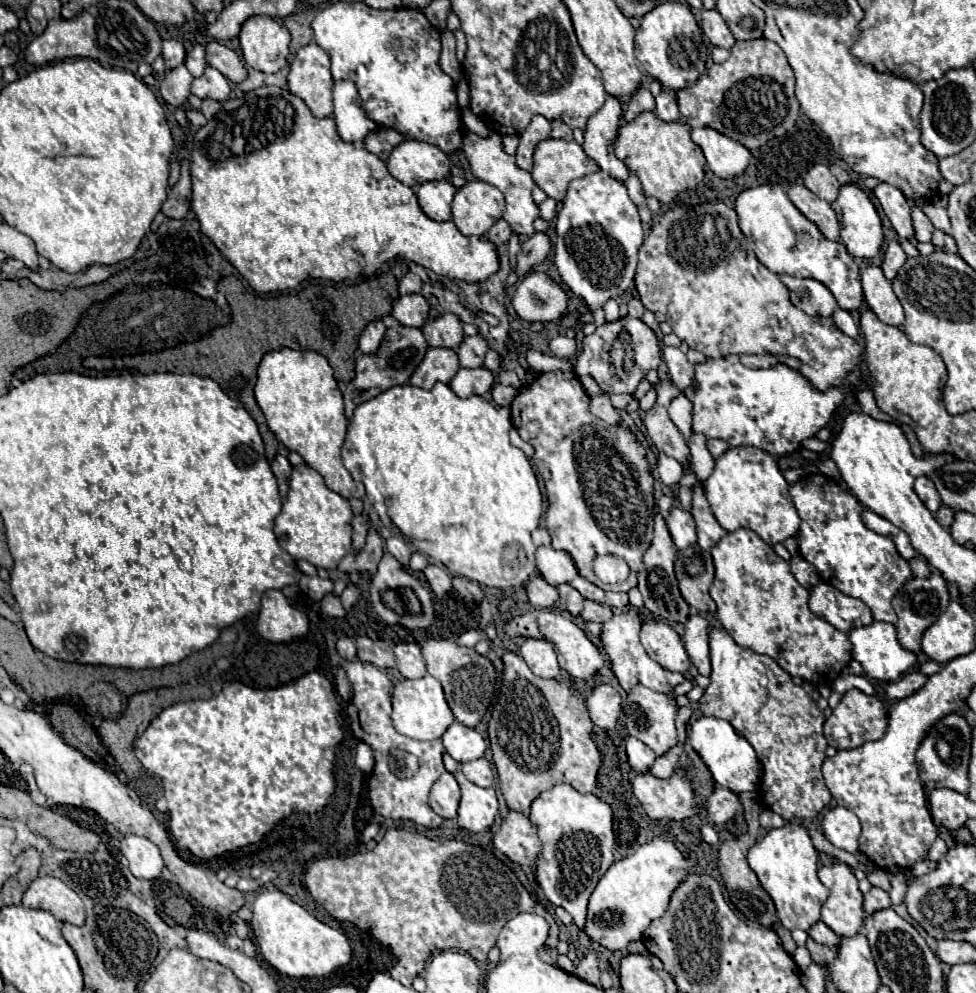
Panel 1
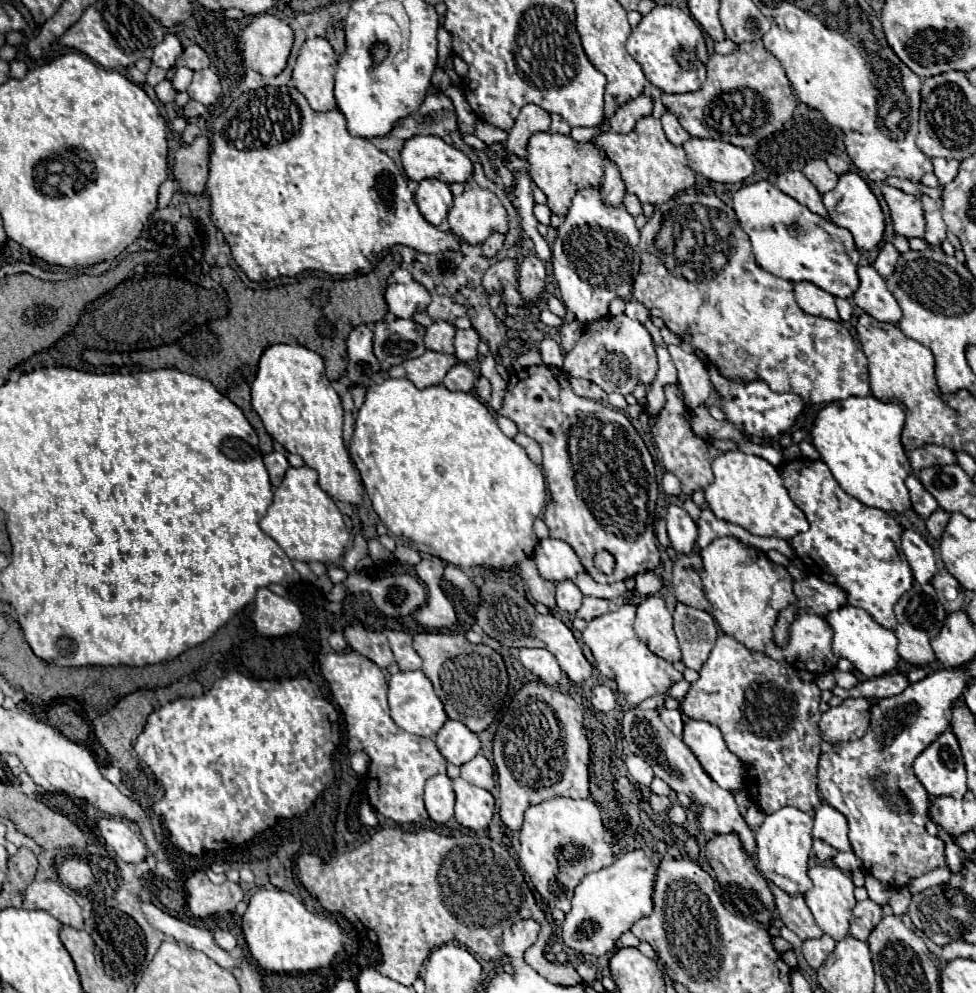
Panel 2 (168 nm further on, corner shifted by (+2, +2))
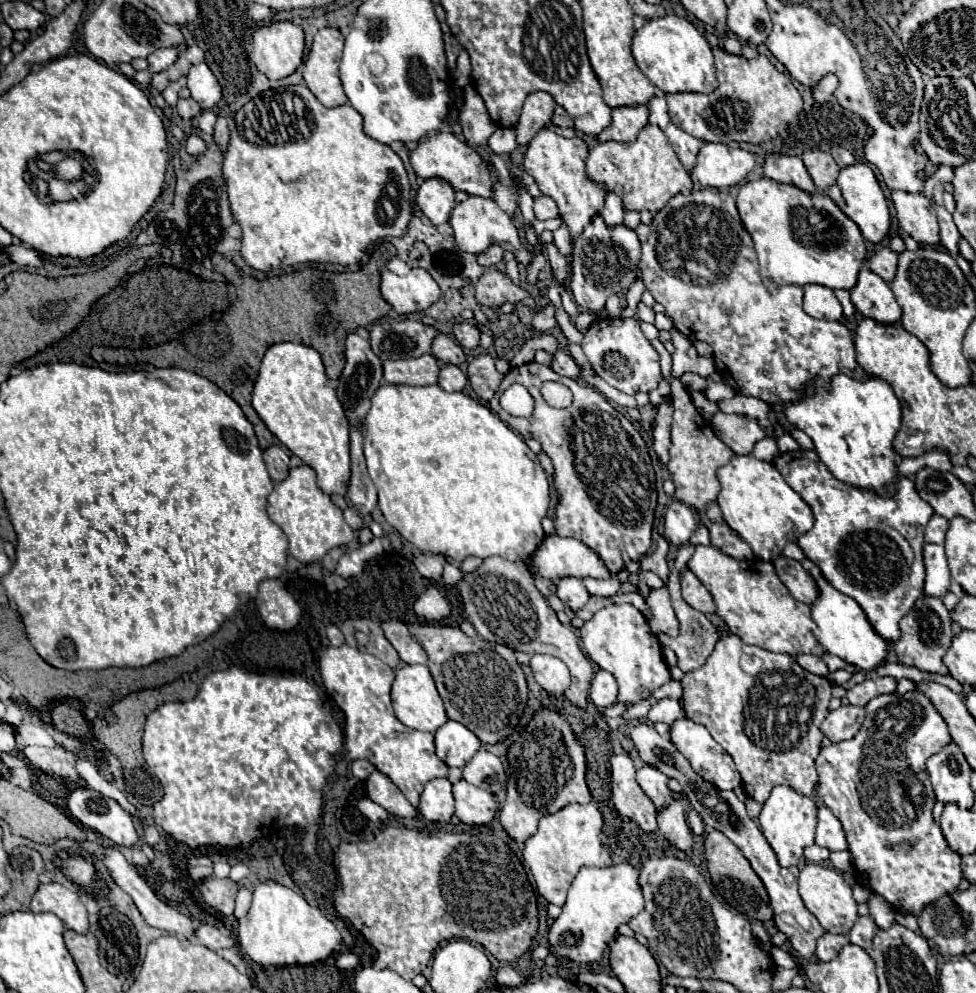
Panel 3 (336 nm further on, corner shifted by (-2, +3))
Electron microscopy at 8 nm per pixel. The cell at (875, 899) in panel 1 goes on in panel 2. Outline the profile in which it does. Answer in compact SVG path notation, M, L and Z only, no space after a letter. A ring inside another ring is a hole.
M872 900L858 902L850 918L850 936L864 942L870 936L870 930L874 930L874 926L878 926L878 922L882 920L882 914L884 910Z

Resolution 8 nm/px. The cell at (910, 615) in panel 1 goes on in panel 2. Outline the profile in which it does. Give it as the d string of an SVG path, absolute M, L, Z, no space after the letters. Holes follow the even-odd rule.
M914 584L912 590L908 590L902 600L898 602L898 606L894 608L896 618L898 618L898 626L894 630L896 638L898 638L898 654L904 662L912 664L912 666L930 666L932 662L936 662L934 652L930 648L930 638L938 636L944 620L946 620L946 612L944 606L940 604L936 590L932 588L932 584Z

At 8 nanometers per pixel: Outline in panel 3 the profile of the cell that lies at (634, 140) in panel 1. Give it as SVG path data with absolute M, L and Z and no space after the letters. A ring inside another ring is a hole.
M646 125L632 143L598 143L588 155L586 173L592 181L604 183L606 191L616 191L624 201L624 209L634 211L648 209L650 213L658 213L676 193L692 191L692 177L686 173L682 161L678 161L674 149L670 149L666 135L658 125Z

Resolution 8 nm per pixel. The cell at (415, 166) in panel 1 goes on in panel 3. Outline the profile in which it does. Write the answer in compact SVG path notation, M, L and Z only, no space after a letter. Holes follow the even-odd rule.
M438 131L436 135L420 139L418 147L410 151L410 165L418 177L446 179L456 191L466 191L468 195L480 195L480 197L490 197L492 193L494 183L490 181L490 171L486 161L482 161L482 157L472 147L456 139L450 131Z

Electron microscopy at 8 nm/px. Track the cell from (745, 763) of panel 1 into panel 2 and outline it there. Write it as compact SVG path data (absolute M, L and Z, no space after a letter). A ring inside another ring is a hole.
M686 720L682 740L718 786L726 790L742 788L744 762L726 748L726 742L716 726L702 720Z

